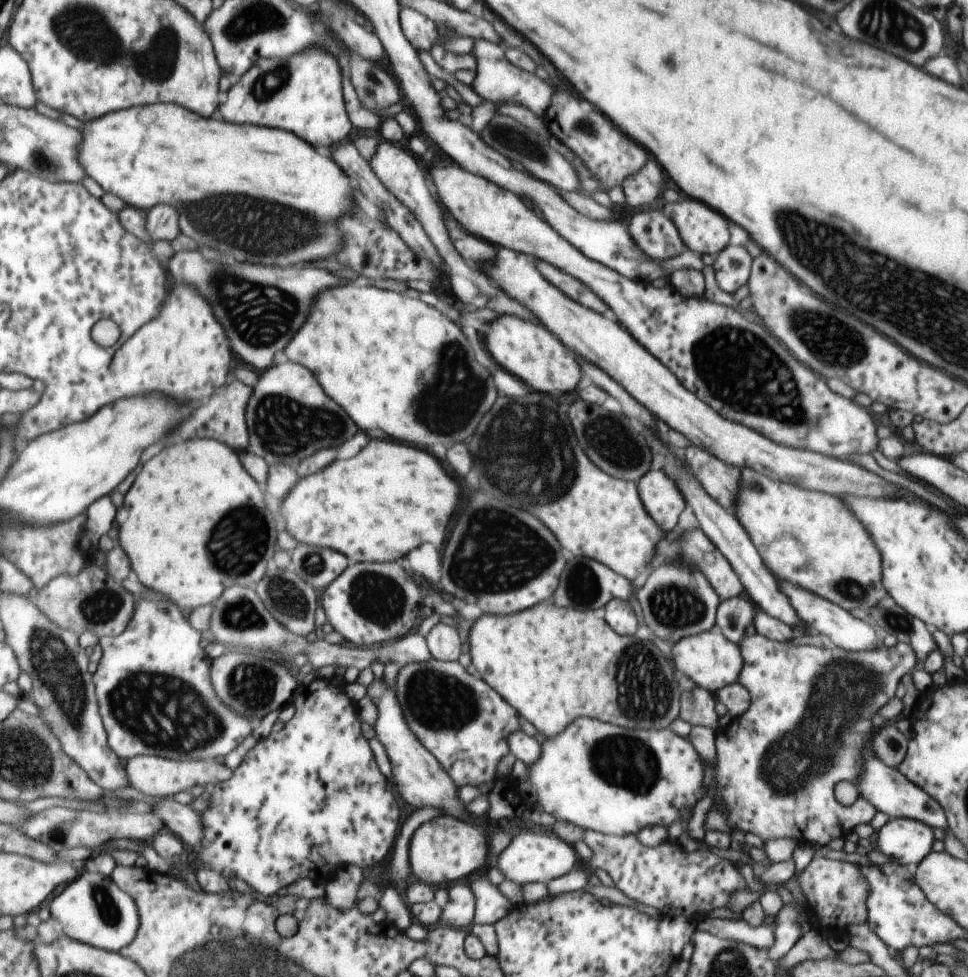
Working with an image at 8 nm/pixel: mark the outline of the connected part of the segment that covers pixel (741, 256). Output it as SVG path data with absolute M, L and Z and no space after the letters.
M727 245L717 253L716 260L711 266L717 286L723 292L733 294L749 280L751 256L741 248L741 245Z

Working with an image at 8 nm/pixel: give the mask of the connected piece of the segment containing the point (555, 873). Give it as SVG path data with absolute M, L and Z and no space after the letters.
M529 830L515 834L511 838L505 849L498 854L496 867L505 879L511 880L515 884L546 883L569 873L575 864L575 855L572 845L557 838L550 831L535 834Z

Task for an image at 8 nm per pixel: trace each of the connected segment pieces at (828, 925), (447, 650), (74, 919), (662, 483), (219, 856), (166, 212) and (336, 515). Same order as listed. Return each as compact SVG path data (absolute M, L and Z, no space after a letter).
M813 854L810 862L805 866L804 870L800 873L795 873L791 879L795 877L798 880L798 887L800 887L807 906L806 916L813 923L813 928L821 932L823 936L828 938L843 941L846 937L847 929L850 926L859 926L859 924L867 924L866 918L868 917L868 908L866 901L870 896L870 884L867 883L866 876L862 874L858 866L843 860L830 860L825 856Z
M437 623L429 629L424 639L432 658L449 662L457 660L461 654L459 634L451 626Z
M83 870L77 880L70 882L50 904L51 918L57 919L64 934L72 939L105 949L120 952L138 936L141 919L138 902L127 891L100 872Z
M651 470L637 482L638 494L643 506L654 521L664 532L673 530L679 514L685 504L681 498L679 504L679 488L669 480L663 472Z
M309 678L298 686L294 698L293 702L295 702L297 712L295 712L293 720L279 734L273 732L269 736L269 740L261 739L261 742L256 744L253 750L247 754L243 766L233 774L233 778L216 783L210 790L209 806L207 806L207 810L201 812L203 834L205 834L203 842L205 844L199 844L199 848L194 849L195 857L203 864L203 868L216 871L226 880L233 879L233 876L239 876L245 882L249 882L257 892L267 894L267 896L273 896L293 882L305 878L315 880L315 882L322 880L326 884L335 878L337 871L343 869L345 864L357 864L361 868L367 868L367 866L381 862L385 858L385 854L389 852L389 848L393 846L395 832L397 832L397 820L399 820L397 818L399 816L397 802L395 802L395 796L391 792L391 786L387 784L383 774L373 764L373 754L367 746L367 740L361 736L361 726L359 726L359 720L355 716L355 708L351 704L351 698L345 694L343 687L335 686L335 683L329 678Z
M161 205L161 208L151 209L145 218L145 232L151 238L150 245L156 241L171 242L182 234L179 226L181 212L175 206Z
M371 438L351 460L335 460L325 470L300 478L279 510L286 521L285 529L297 542L338 550L346 554L351 563L390 563L423 542L439 548L449 516L457 504L457 490L455 482L427 452L399 442Z

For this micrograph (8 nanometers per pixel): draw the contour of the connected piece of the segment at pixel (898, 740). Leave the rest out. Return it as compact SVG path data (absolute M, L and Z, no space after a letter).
M893 722L885 723L875 731L875 742L871 742L873 755L897 769L906 758L907 735L907 731L900 730Z

